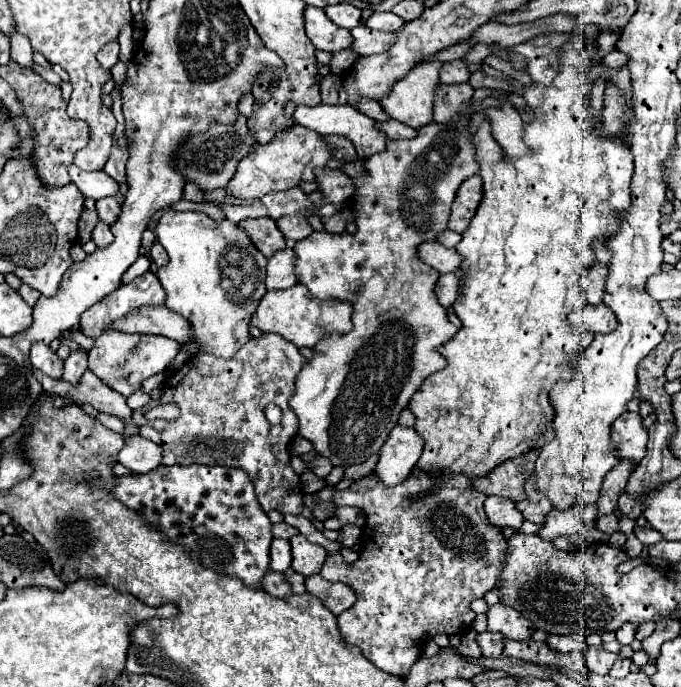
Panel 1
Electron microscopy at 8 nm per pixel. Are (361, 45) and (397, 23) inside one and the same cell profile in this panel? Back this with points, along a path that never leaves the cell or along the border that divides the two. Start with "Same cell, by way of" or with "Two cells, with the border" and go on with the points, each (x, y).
Two cells, with the border (364, 22), (364, 24), (367, 25), (368, 28), (376, 29), (380, 32), (397, 32)

